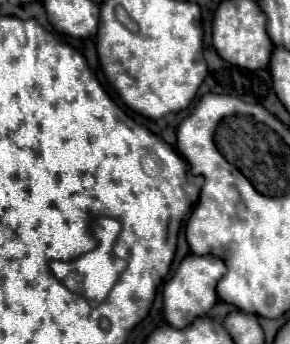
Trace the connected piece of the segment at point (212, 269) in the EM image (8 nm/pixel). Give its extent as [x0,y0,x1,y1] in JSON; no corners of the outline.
[163,254,227,328]

